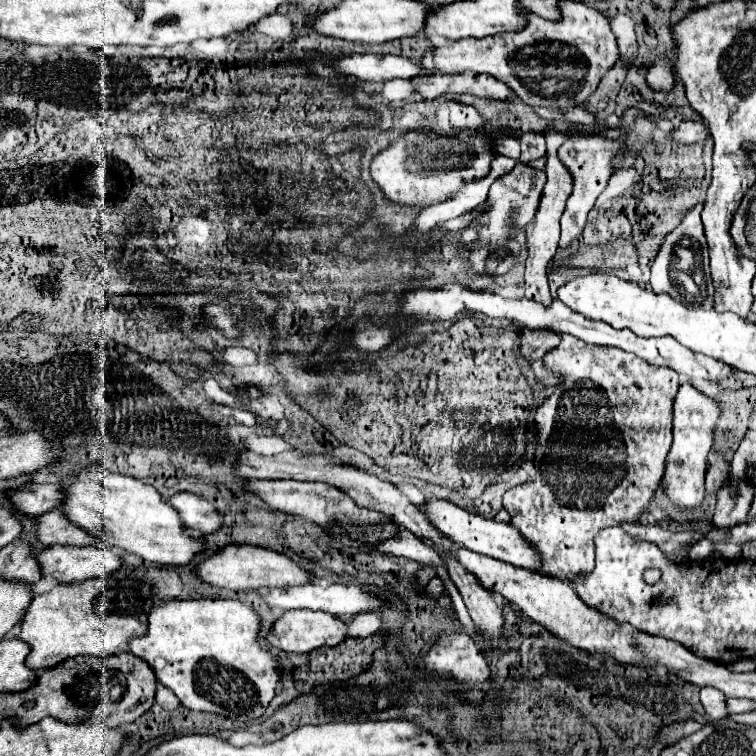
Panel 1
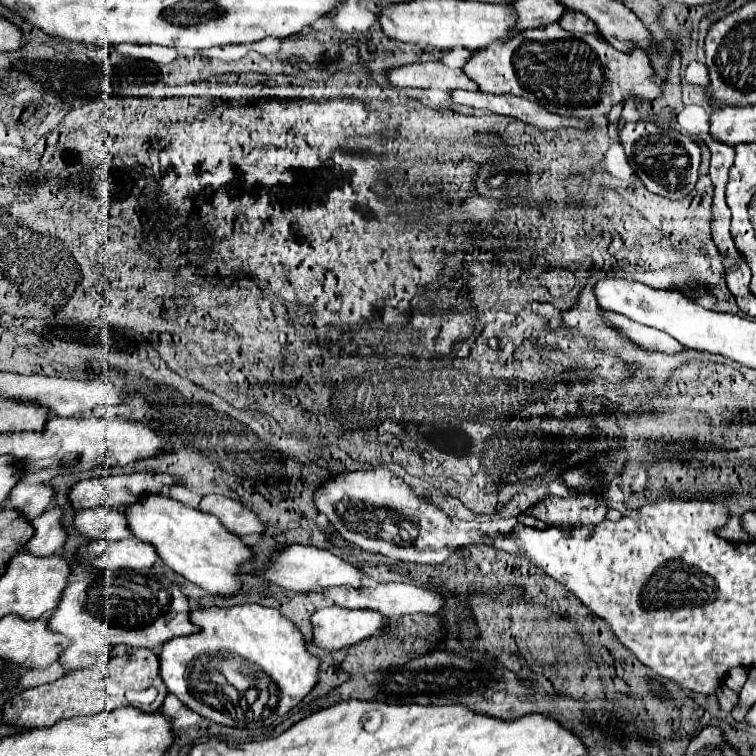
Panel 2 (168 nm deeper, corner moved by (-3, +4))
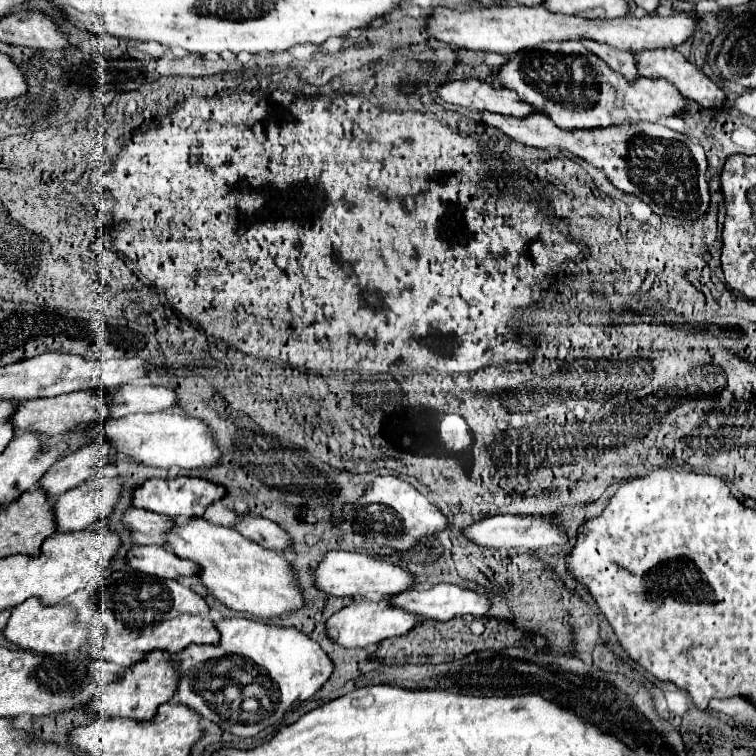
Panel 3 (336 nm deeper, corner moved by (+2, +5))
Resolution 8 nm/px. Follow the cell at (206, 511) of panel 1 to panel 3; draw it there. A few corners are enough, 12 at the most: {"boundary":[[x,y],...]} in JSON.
{"boundary":[[240,515],[244,537],[266,549],[288,549],[288,535],[270,519]]}

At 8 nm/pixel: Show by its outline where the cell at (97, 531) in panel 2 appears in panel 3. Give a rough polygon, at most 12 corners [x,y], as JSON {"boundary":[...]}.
{"boundary":[[130,507],[122,523],[138,545],[166,545],[172,521]]}

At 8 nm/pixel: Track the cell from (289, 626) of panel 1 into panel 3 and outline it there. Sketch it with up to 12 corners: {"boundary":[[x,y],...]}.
{"boundary":[[360,601],[326,621],[342,647],[406,635],[412,613],[388,601]]}

